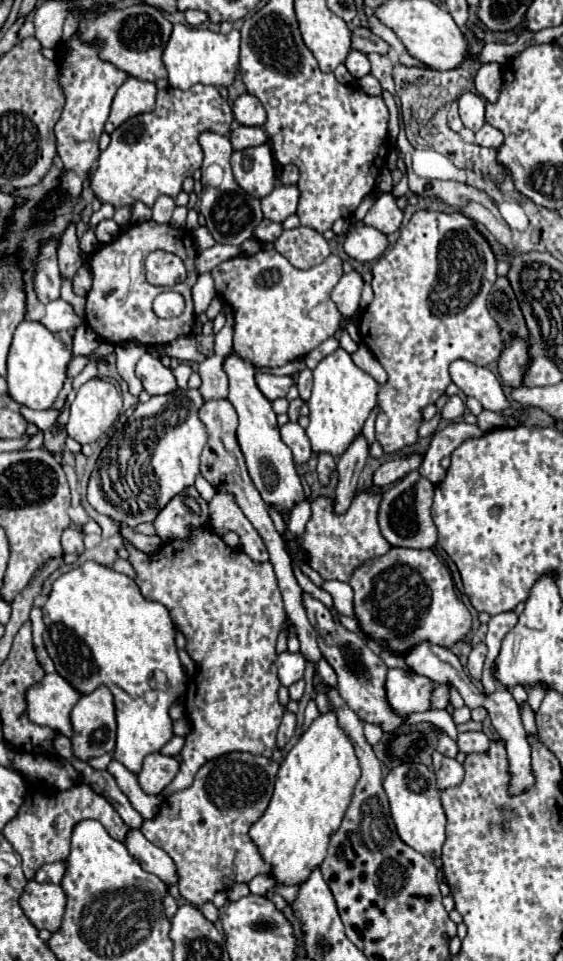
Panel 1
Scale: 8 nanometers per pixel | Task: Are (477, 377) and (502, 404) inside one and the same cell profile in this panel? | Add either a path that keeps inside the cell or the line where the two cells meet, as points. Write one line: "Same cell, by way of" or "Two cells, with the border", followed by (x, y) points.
Same cell, by way of (485, 388)

